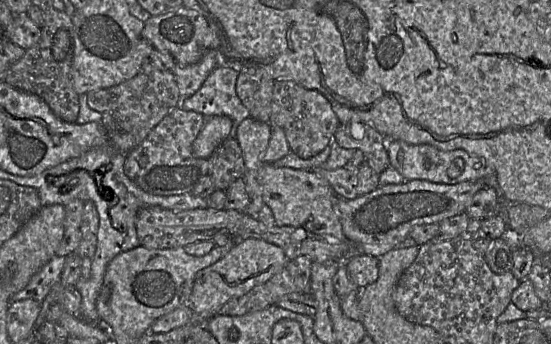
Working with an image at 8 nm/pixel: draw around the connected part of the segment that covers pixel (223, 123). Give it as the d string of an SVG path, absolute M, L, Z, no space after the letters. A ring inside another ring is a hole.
M227 116L207 118L192 144L193 156L200 159L209 159L216 148L229 137L231 128L232 120Z

